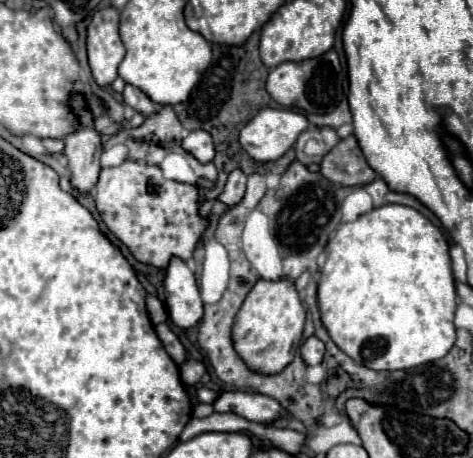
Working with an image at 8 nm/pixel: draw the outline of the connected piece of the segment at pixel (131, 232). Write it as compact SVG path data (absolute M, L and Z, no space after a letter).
M123 161L119 167L101 169L95 185L95 205L109 231L147 265L165 269L169 257L191 259L199 233L207 229L207 219L199 215L199 193L195 185L165 179L161 169L137 161Z

